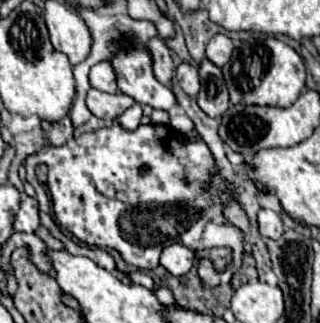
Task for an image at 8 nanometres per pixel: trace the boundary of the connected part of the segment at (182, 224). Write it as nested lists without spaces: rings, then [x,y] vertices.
[[[114,123],[112,127],[82,133],[64,145],[53,146],[48,143],[46,151],[29,156],[24,165],[36,165],[37,168],[40,164],[48,165],[48,191],[52,197],[56,221],[82,243],[102,249],[116,249],[128,265],[146,271],[158,267],[162,249],[172,243],[180,243],[192,251],[230,247],[232,269],[218,273],[212,265],[198,267],[200,283],[206,289],[228,283],[234,271],[242,265],[244,233],[224,217],[224,201],[220,205],[216,201],[222,199],[220,193],[216,189],[210,189],[212,175],[218,173],[218,167],[200,135],[196,139],[182,139],[182,135],[170,125],[148,123],[138,125],[134,131],[128,131],[120,123]]]

